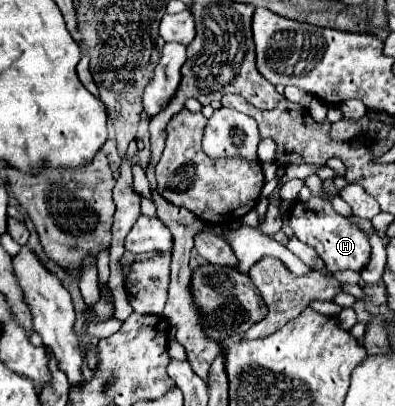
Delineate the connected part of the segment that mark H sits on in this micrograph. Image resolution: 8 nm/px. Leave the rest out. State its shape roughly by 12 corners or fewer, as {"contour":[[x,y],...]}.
{"contour":[[328,195],[292,203],[294,235],[316,249],[330,273],[362,271],[368,235],[336,213]]}

